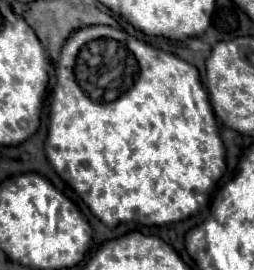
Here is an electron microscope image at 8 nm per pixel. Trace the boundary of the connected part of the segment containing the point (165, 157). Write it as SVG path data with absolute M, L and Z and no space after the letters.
M92 25L78 29L68 37L60 53L56 77L46 155L62 181L80 195L104 225L110 225L110 229L120 223L160 227L184 221L198 209L196 193L208 194L207 197L215 193L216 181L226 169L224 145L218 135L214 111L210 111L206 89L202 87L194 65L172 53L154 49L124 31Z

